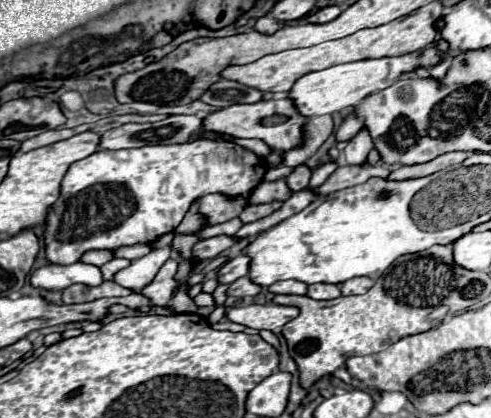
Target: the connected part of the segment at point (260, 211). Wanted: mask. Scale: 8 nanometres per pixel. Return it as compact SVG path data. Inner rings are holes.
M280 202L258 204L258 206L246 206L246 208L242 210L242 214L240 214L240 220L242 220L242 222L254 222L254 220L258 220L258 218L268 216L272 210L276 210L276 208L280 208L280 206L282 206Z

